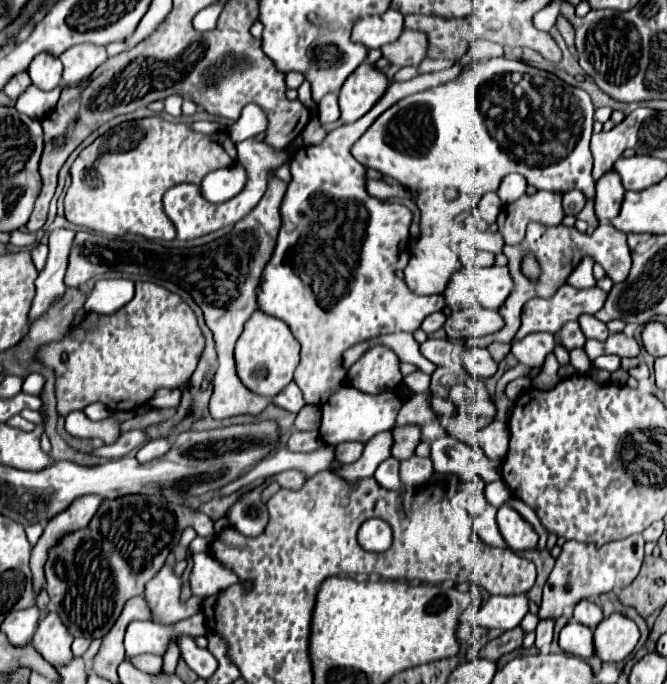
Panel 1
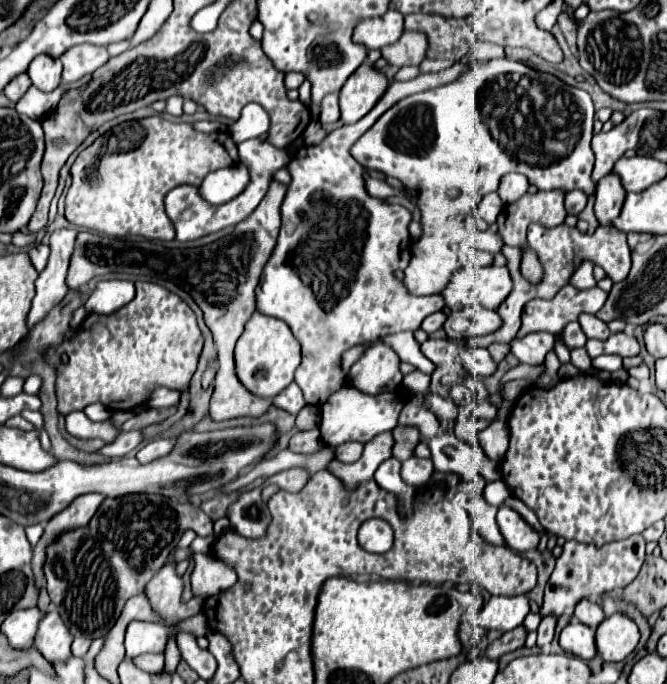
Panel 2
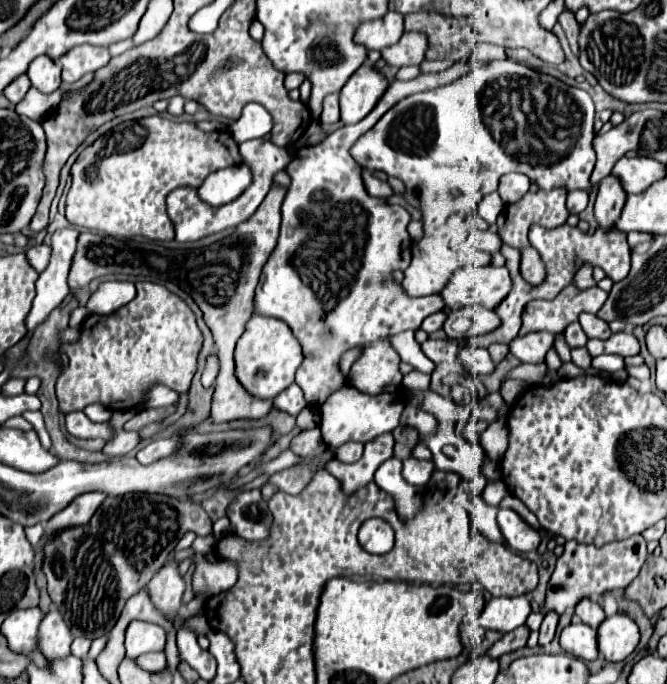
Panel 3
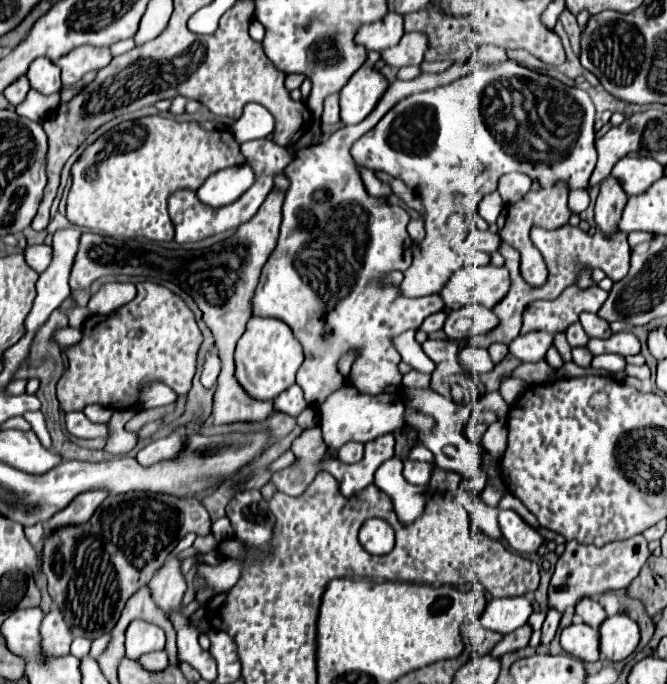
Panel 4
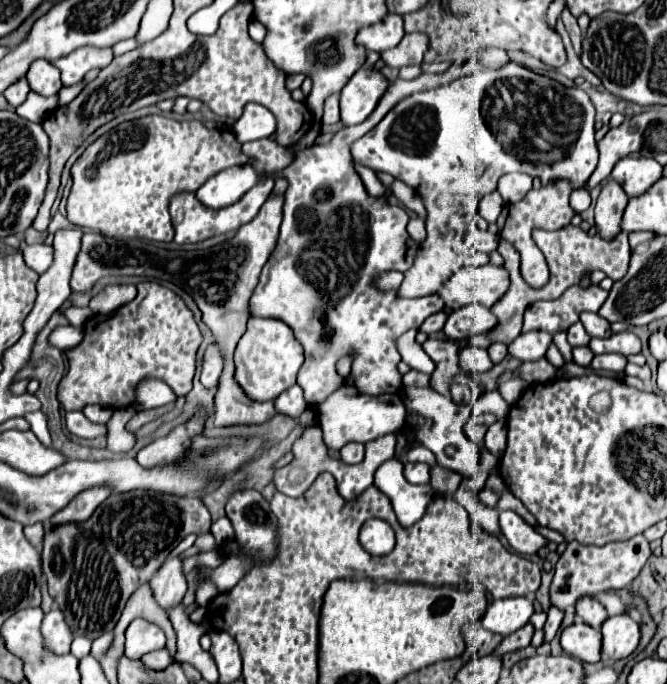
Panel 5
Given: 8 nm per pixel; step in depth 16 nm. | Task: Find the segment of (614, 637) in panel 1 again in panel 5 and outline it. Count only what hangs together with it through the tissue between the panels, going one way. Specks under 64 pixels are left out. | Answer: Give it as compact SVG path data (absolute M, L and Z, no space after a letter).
M628 612L620 616L610 616L602 624L600 632L604 640L604 654L614 660L630 656L640 642L640 624L632 620Z

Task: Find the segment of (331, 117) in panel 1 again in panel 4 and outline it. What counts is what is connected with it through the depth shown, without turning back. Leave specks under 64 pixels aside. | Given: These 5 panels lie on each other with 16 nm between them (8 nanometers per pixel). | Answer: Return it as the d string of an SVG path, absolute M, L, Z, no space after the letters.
M338 94L328 96L324 100L324 114L322 114L322 124L336 124L340 122L340 108L338 108Z

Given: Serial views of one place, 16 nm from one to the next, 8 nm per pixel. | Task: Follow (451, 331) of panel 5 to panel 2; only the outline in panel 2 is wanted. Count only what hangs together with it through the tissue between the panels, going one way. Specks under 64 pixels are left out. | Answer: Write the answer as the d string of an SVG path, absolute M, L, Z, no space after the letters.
M473 304L452 312L444 322L444 332L448 338L470 338L470 336L484 336L500 328L502 320L494 310L488 310L480 304Z

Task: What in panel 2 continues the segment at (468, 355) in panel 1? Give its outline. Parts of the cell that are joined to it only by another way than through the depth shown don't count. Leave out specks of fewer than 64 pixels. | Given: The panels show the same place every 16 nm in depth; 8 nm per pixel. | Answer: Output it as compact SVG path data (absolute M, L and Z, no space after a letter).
M466 348L460 356L462 356L462 362L464 362L464 368L478 378L488 376L496 370L496 364L492 362L486 348Z

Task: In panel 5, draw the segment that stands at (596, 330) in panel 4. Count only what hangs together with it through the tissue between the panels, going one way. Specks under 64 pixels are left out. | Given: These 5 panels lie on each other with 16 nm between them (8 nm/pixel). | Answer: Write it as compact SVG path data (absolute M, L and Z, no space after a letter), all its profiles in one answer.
M582 312L580 314L580 322L584 324L586 332L590 336L598 336L598 338L608 338L612 336L612 330L610 330L610 322L604 320L600 314L596 312Z

